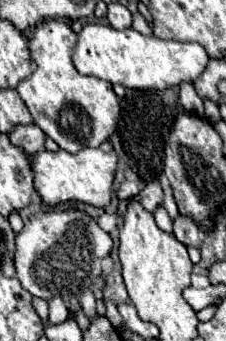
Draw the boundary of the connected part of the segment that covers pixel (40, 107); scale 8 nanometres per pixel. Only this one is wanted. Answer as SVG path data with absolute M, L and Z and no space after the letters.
M48 19L40 23L30 37L30 51L34 61L38 63L38 69L16 87L22 101L30 109L34 123L38 123L42 131L46 131L46 135L58 143L60 149L66 149L70 153L76 153L82 147L98 147L100 143L104 143L114 133L120 119L120 97L114 93L112 83L94 75L82 75L74 67L72 55L76 39L78 35L64 19Z

